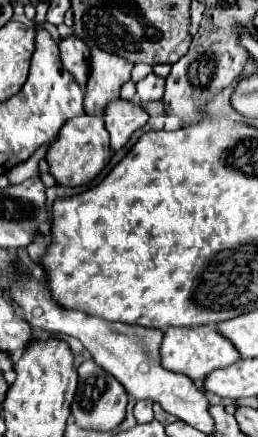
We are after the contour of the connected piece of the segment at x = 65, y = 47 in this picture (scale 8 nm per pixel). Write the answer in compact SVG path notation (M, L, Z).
M74 35L68 39L60 41L60 61L66 71L70 71L80 87L86 85L90 69L88 69L88 59L90 59L90 49L84 45L84 41L76 39Z

